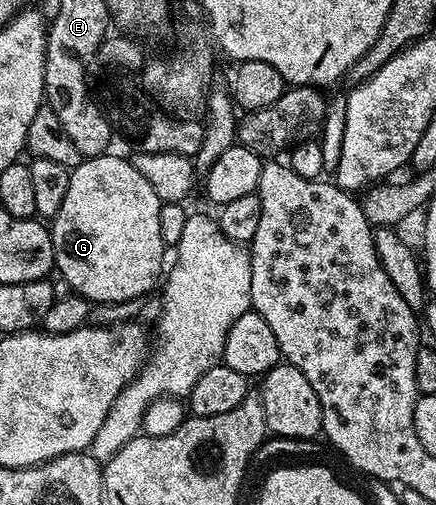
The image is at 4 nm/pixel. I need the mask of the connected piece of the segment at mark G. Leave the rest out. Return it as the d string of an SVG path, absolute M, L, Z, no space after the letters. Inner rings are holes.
M112 153L85 157L79 164L71 167L70 184L66 187L62 208L58 208L58 212L50 220L55 269L59 277L70 284L73 295L80 295L92 304L134 300L151 294L156 277L158 282L165 269L166 247L162 231L158 228L158 212L162 204L158 196L154 196L154 188L150 188L149 182L138 173L138 168L134 168L127 157L119 158Z

